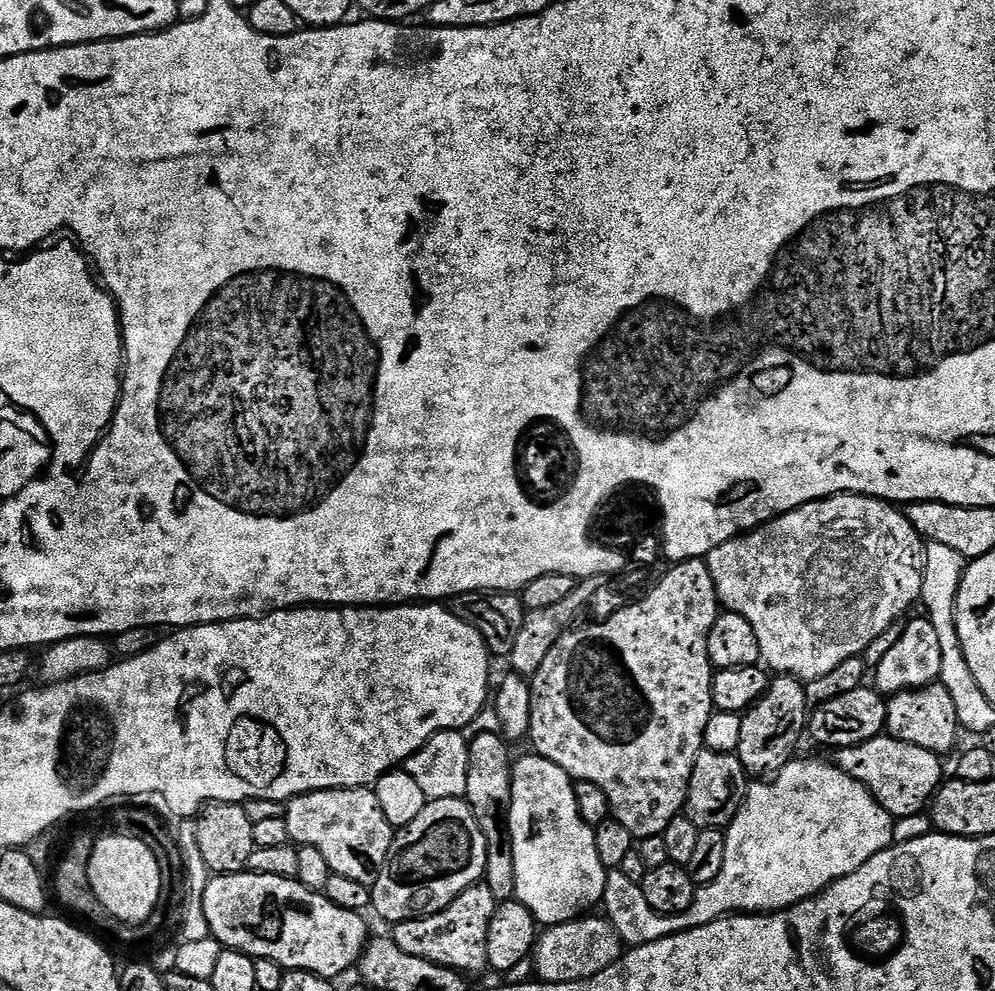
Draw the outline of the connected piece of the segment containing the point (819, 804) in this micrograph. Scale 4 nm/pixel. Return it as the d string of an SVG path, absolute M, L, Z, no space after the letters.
M792 759L783 770L763 782L749 783L748 795L724 832L726 862L722 862L722 871L718 873L718 878L714 878L714 882L697 887L694 902L690 902L689 908L682 910L682 914L658 914L646 902L639 884L630 882L630 878L618 870L608 872L602 901L603 915L612 923L625 945L637 948L658 942L667 936L706 926L733 914L780 912L792 904L817 896L835 880L846 878L846 874L854 874L862 862L870 862L874 854L892 847L894 840L901 844L928 835L930 820L927 815L908 816L904 820L896 820L894 824L894 817L868 793L866 786L850 778L850 774L843 772L835 763L823 764L820 760L800 759Z

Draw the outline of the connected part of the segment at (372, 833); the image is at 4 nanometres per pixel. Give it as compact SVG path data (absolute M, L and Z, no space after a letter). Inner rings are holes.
M371 787L366 788L324 788L320 792L304 792L301 796L293 796L287 801L282 815L288 827L288 838L293 845L313 847L326 860L331 875L351 878L353 882L362 882L371 886L378 878L380 868L390 854L394 829L386 822L386 814L382 814L382 806L378 806L378 798Z

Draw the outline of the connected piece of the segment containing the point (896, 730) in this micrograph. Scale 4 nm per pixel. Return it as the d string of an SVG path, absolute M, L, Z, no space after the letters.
M939 682L887 697L884 727L887 735L898 742L910 742L910 746L922 746L922 750L937 754L950 751L956 744L956 732L961 731L958 710L954 710L954 698L950 698L950 690Z

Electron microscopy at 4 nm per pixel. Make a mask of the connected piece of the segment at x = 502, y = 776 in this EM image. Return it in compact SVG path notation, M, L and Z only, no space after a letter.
M500 732L479 734L478 737L468 742L470 766L466 778L466 799L478 826L482 830L482 838L486 838L486 870L483 883L490 886L494 898L498 902L511 900L516 894L516 879L514 878L514 850L508 829L508 811L512 805L512 766L514 756L508 753L509 741L505 740Z

